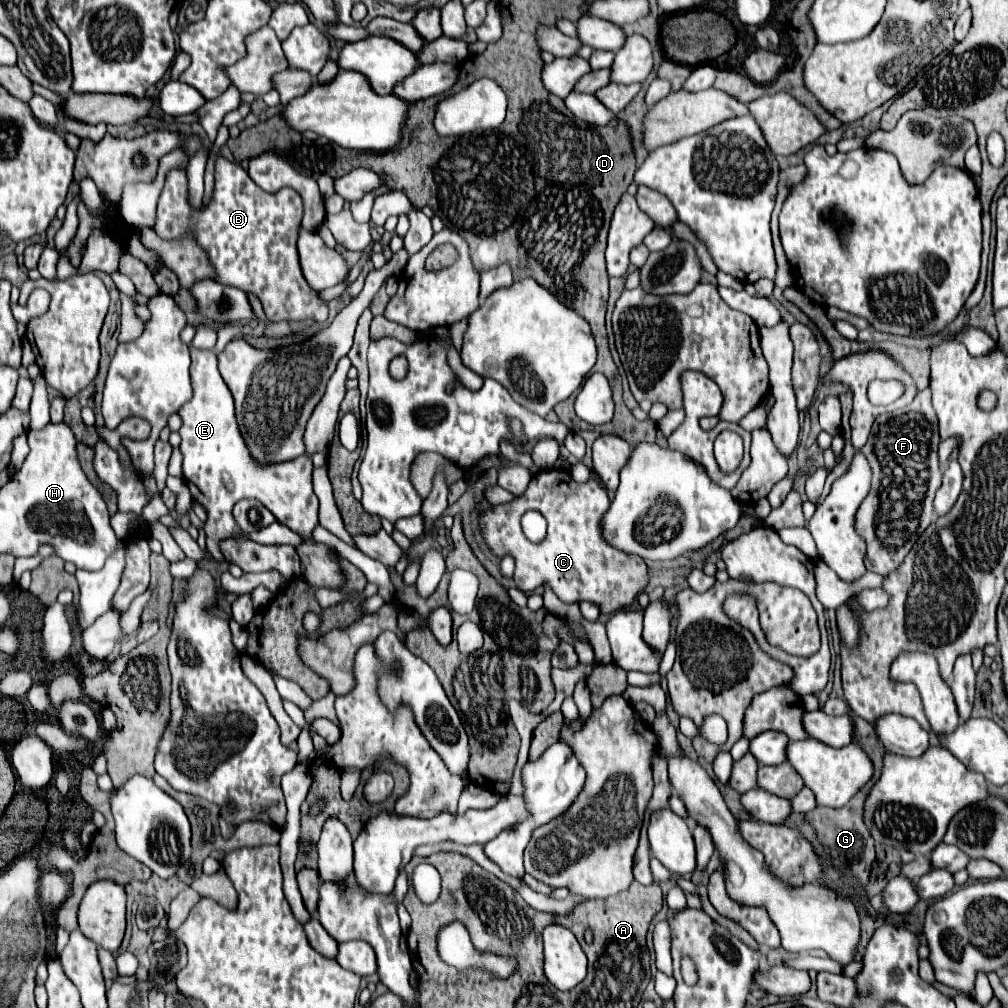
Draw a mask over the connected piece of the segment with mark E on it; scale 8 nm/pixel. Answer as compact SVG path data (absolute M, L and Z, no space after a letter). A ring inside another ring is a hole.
M190 345L190 355L194 397L178 411L182 419L180 451L184 457L182 473L190 487L190 493L194 501L204 505L208 511L208 521L204 523L204 531L208 535L208 553L220 561L222 553L218 549L218 543L232 537L234 533L242 533L234 525L232 507L244 497L260 499L262 503L266 503L266 509L280 521L248 535L252 541L258 541L262 545L302 545L300 537L310 537L312 529L318 525L318 497L312 489L313 464L306 455L270 465L254 459L236 423L234 399L218 371L216 353L202 351Z

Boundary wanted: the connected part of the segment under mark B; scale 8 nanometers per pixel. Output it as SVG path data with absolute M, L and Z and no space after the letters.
M218 157L214 197L210 205L200 211L194 211L188 205L186 173L180 169L168 173L158 201L154 231L162 239L176 239L186 231L192 231L208 253L218 275L216 279L258 295L270 321L300 321L312 317L322 323L328 317L328 307L318 299L318 293L308 287L296 259L296 229L300 227L300 219L302 199L296 191L280 189L278 193L266 193L252 183L240 165Z

